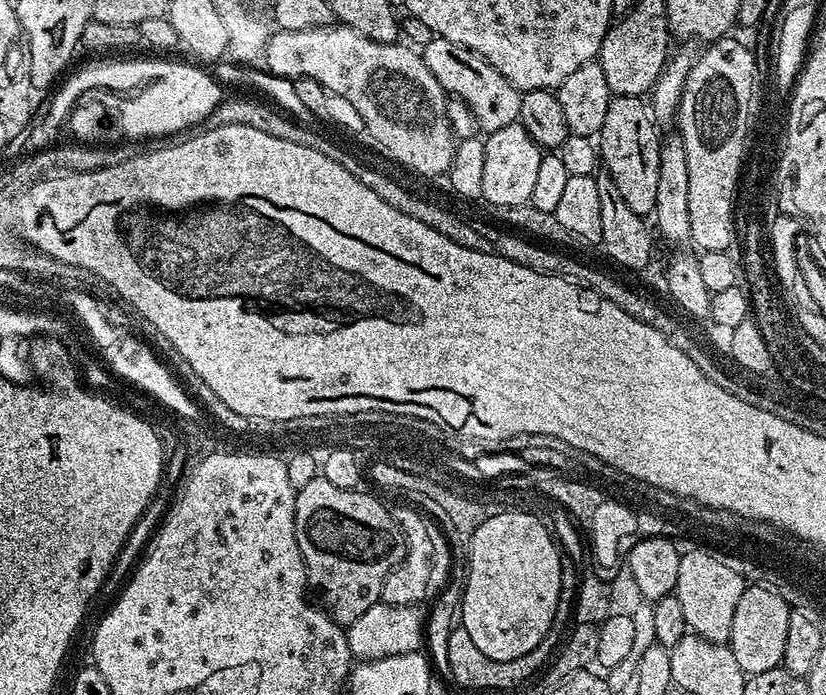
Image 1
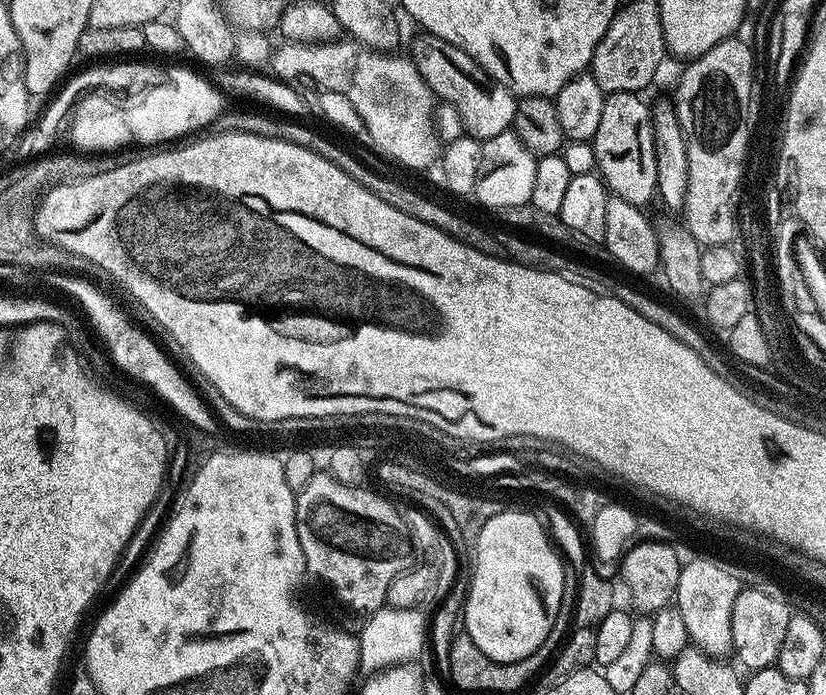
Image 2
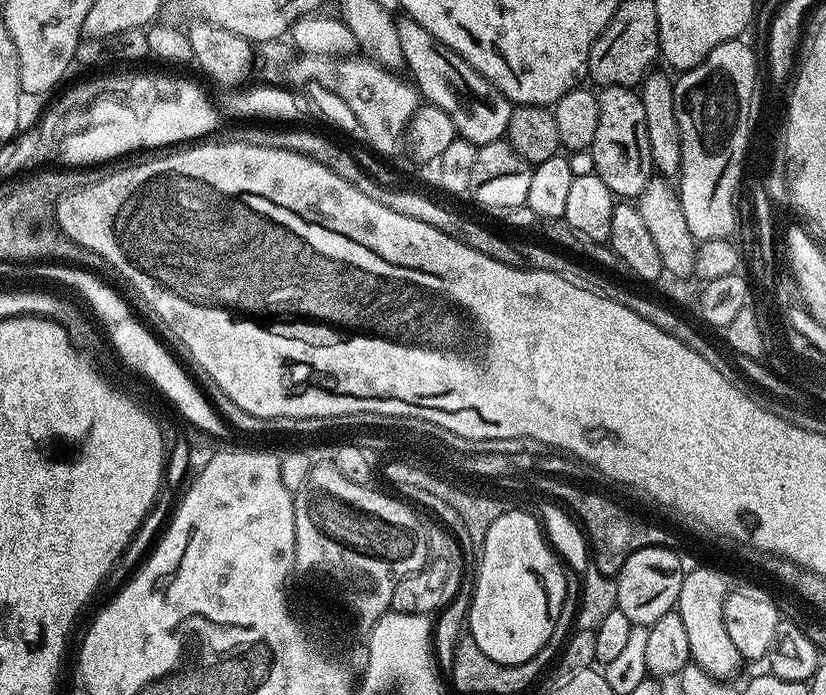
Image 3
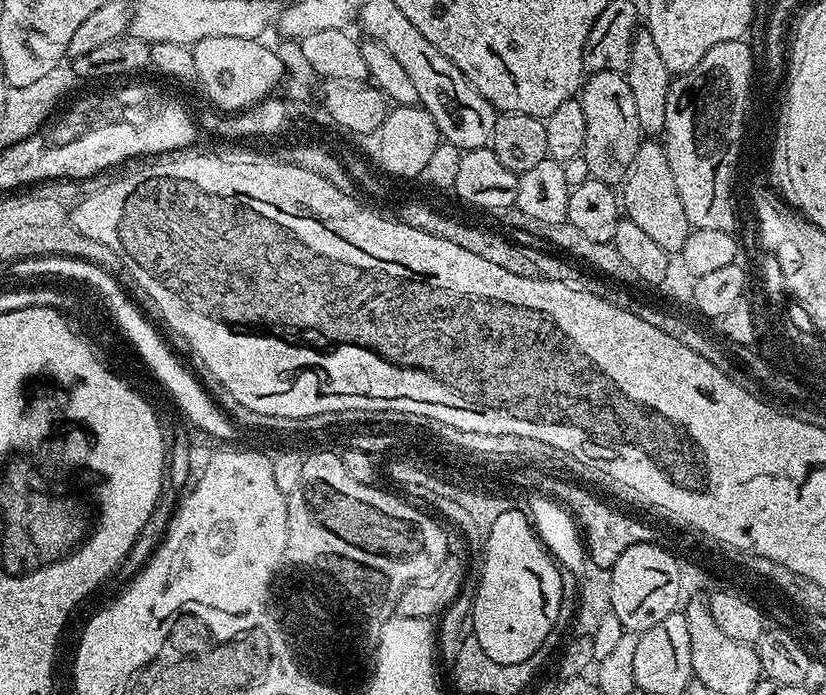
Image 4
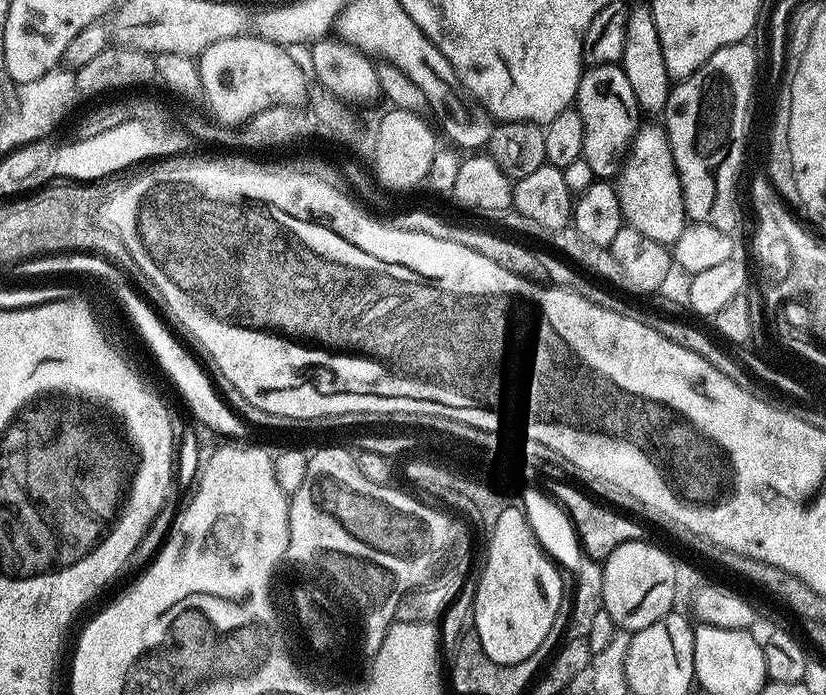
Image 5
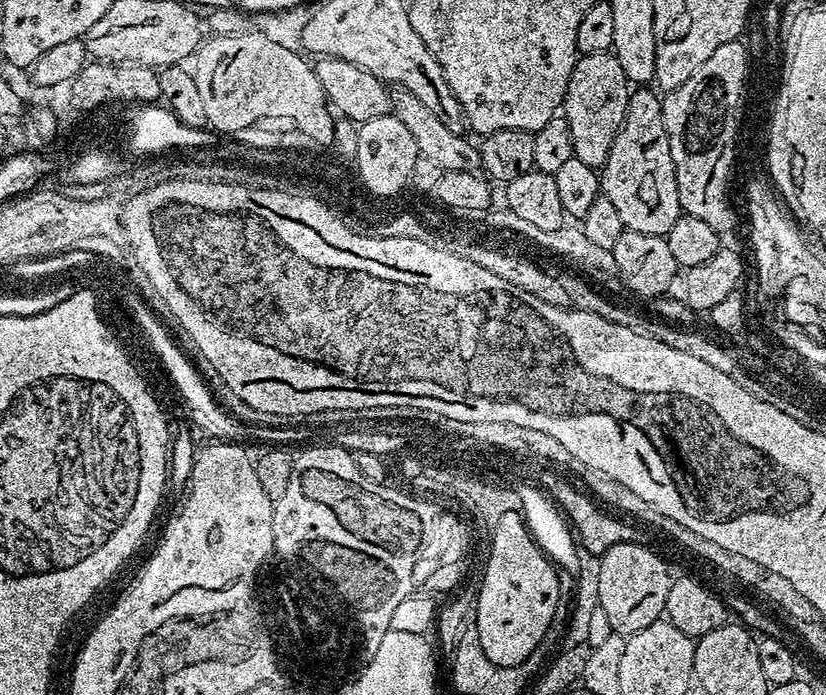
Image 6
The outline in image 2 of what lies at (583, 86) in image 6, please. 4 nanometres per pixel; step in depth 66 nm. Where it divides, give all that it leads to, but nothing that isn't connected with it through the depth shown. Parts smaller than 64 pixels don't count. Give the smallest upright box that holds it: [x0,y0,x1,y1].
[590,92,657,206]

